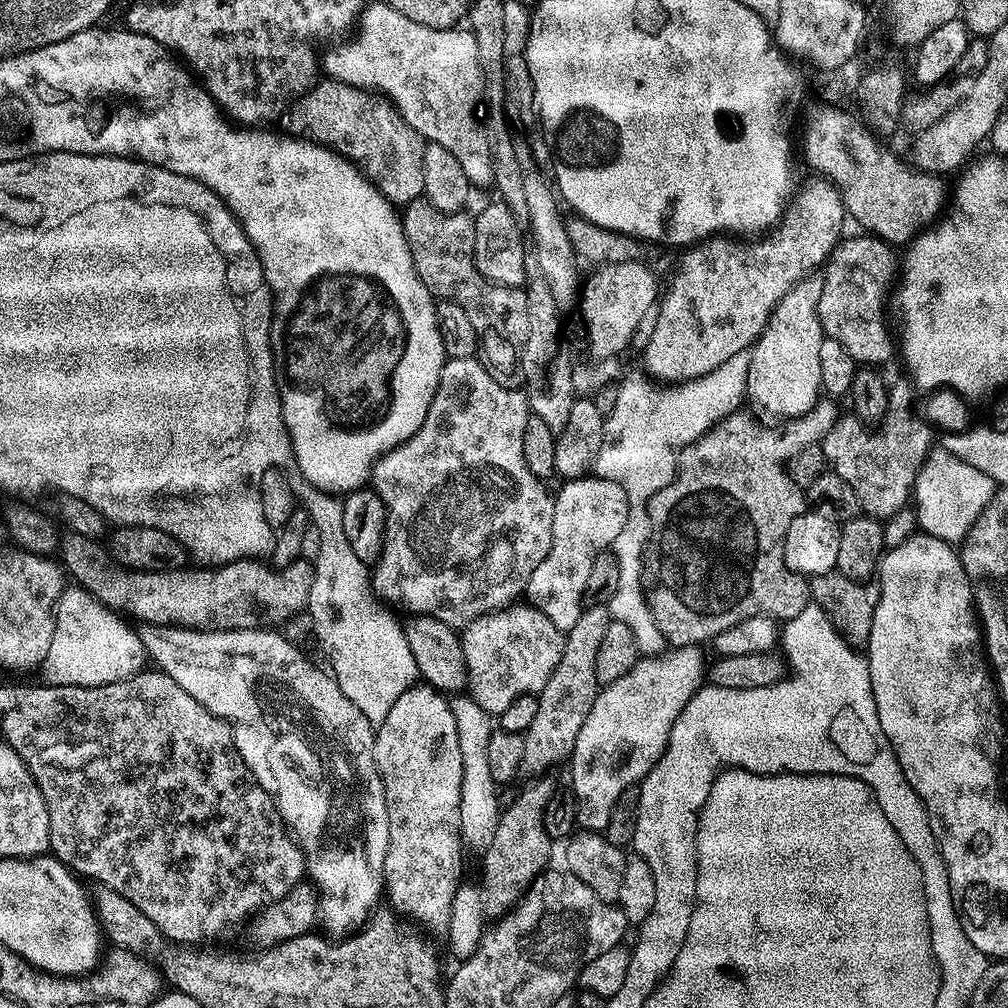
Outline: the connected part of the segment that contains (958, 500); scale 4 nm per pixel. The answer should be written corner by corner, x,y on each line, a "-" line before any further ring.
943,446
933,447
920,467
914,489
914,511
919,527
940,540
963,541
997,491
996,481
982,474
982,470
974,470
974,466
962,462
962,458
950,454

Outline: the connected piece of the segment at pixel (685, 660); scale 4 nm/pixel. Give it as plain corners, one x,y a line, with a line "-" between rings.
699,647
672,648
663,656
637,659
634,667
622,674
618,682
603,685
594,698
594,706
590,706
590,714
586,714
586,722
582,722
582,730
578,730
578,738
574,742
574,750
570,757
572,764
572,795
575,809
575,823
589,832
603,833
610,822
610,810
614,810
614,802
618,802
618,794
622,790
639,785
644,775
658,762
668,745
670,730
678,718
678,714
690,702
690,698
701,688
706,680
706,659

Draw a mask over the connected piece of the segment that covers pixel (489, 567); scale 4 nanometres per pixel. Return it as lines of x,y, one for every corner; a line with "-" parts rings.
458,358
445,359
442,374
438,382
438,390
434,394
434,402
430,402
430,410
426,414
426,422
406,442
397,448
385,452
372,466
371,487
380,495
386,508
386,524
384,526
384,545
380,551
380,559
375,561
371,569
372,590
381,601
397,600
405,604
417,617
433,616
446,622
451,628
464,630
481,616
498,612
509,607
528,586
530,574
538,570
538,562
550,554
550,542
554,530
554,496
549,485
538,479
526,466
526,458
522,458
522,430
526,430
526,418
530,411
528,397
523,391
507,388
494,378
490,378
487,368
479,359

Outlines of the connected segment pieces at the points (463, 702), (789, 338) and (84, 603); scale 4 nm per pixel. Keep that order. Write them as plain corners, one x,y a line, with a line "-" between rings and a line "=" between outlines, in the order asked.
460,694
451,701
458,726
458,746
462,746
462,802
460,803
460,834
469,849
487,849
500,821
502,800
496,797
498,785
490,774
490,738
494,731
493,717
469,695
=
813,274
798,283
784,295
773,310
764,333
757,338
748,356
748,384
746,396
764,412
772,416
804,417
816,407
822,396
822,342
826,339
822,322
818,318
818,298
822,298
824,277
=
65,587
56,599
54,615
54,639
50,641
50,654
46,654
43,665
52,670
57,683
93,688
122,682
145,671
150,657
139,631
135,627
132,629
131,623
95,600
84,588

